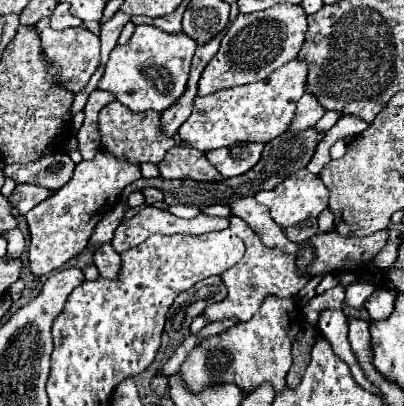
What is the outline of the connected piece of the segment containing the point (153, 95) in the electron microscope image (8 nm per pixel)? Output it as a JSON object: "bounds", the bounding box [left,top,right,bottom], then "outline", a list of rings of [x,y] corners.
{"bounds":[99,24,197,112],"outline":[[[141,24],[135,28],[131,40],[125,46],[113,48],[99,90],[113,92],[119,102],[135,112],[163,112],[185,92],[195,50],[197,42],[191,40],[185,32],[167,34],[157,26]]]}

